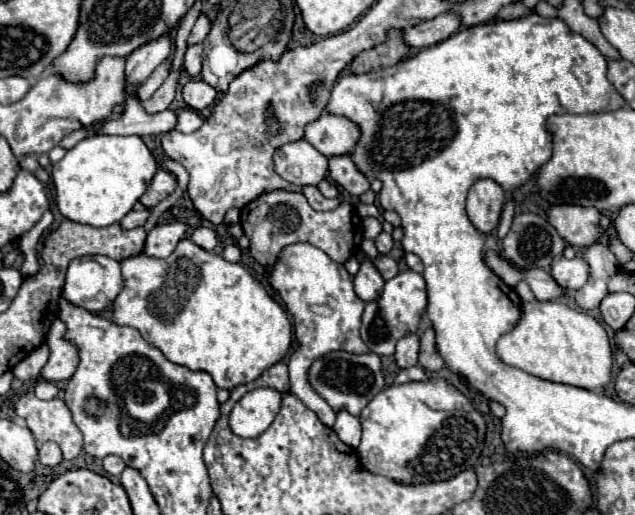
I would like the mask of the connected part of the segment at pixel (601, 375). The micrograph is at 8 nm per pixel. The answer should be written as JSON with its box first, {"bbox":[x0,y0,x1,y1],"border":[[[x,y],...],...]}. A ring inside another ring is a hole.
{"bbox":[496,302,612,390],"border":[[[524,302],[520,320],[512,330],[500,336],[496,354],[504,364],[550,382],[586,390],[600,390],[610,382],[612,348],[606,330],[590,314],[560,302]]]}

